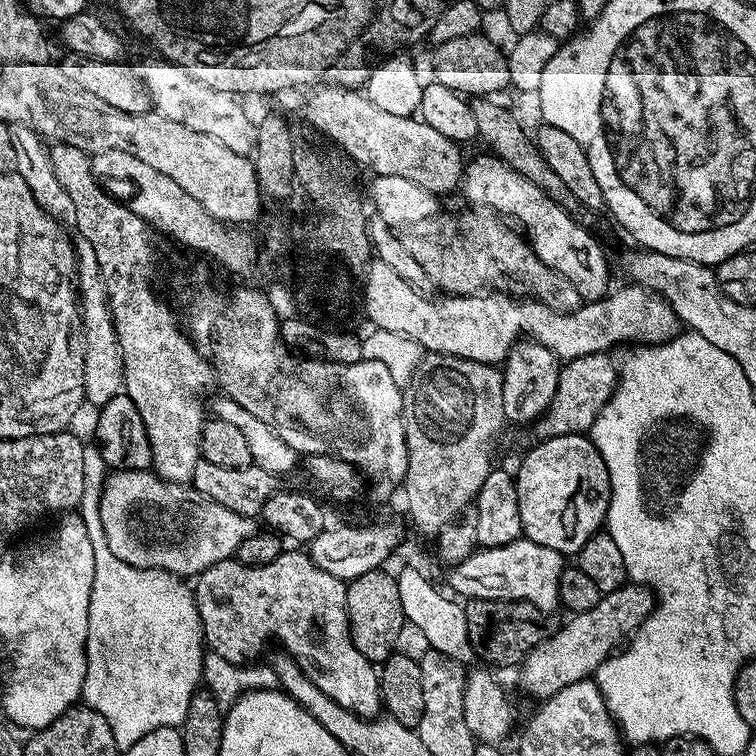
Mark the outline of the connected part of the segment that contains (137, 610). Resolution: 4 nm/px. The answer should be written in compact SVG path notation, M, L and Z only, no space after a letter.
M89 475L84 482L84 499L78 505L86 530L92 536L94 550L93 588L89 600L88 669L84 679L82 700L94 709L110 726L116 747L123 750L134 746L138 738L150 730L183 725L186 706L190 706L193 692L201 687L204 674L204 627L196 609L193 589L181 577L157 568L135 568L122 562L120 555L110 554L110 546L102 533L100 493L102 480Z

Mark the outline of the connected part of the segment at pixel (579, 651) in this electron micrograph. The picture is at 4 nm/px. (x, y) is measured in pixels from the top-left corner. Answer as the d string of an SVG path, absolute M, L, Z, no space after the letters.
M626 582L613 592L603 593L594 610L575 613L568 618L572 620L566 621L557 632L555 629L534 650L528 652L519 669L525 690L537 696L537 701L543 702L558 694L558 690L579 680L589 679L602 661L613 655L615 648L612 647L620 639L623 641L631 637L653 611L653 593L643 584Z

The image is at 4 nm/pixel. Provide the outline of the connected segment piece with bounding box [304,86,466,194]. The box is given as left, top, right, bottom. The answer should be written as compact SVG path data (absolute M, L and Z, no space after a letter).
M320 87L309 98L304 116L318 131L325 132L332 139L329 141L356 161L361 169L369 168L369 173L377 176L410 178L410 182L433 194L448 192L455 184L457 187L461 183L466 160L460 157L461 145L457 141L438 134L434 126L426 126L426 122L416 116L390 114L374 106L363 91Z

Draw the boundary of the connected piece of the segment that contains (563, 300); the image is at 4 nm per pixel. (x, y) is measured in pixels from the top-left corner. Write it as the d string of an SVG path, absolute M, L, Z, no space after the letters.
M442 212L435 218L411 225L405 231L404 240L410 254L428 276L429 283L446 290L447 295L472 296L485 290L503 291L505 278L515 295L531 294L553 310L579 308L582 301L578 290L574 290L565 276L546 266L531 243L519 231L516 232L511 232L496 220L472 221L468 212L461 214L459 222L454 215Z

